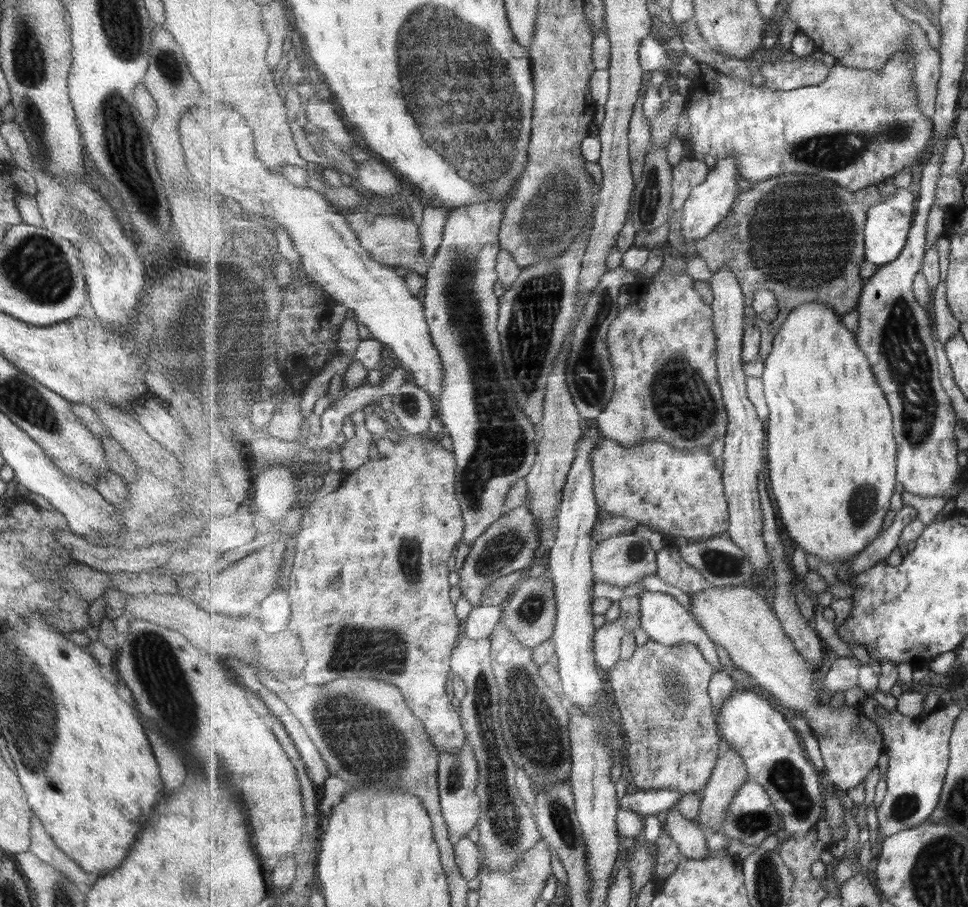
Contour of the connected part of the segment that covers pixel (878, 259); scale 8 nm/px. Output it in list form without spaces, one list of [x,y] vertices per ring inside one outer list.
[[[897,187],[892,196],[883,196],[883,201],[877,207],[869,209],[866,220],[866,260],[878,264],[879,267],[897,260],[908,244],[915,215],[915,194],[908,188]]]

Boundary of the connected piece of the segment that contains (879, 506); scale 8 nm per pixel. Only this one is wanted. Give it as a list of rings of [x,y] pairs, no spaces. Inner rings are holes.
[[[803,304],[797,308],[784,322],[774,340],[773,350],[769,358],[764,362],[764,391],[770,408],[770,423],[767,425],[769,450],[767,450],[767,460],[769,460],[768,471],[771,472],[771,486],[773,497],[780,510],[780,518],[788,531],[789,537],[797,543],[797,547],[803,552],[814,554],[820,559],[832,565],[840,565],[845,561],[855,559],[861,551],[864,551],[884,529],[885,517],[891,510],[891,503],[895,492],[895,482],[898,475],[898,445],[893,434],[893,414],[889,408],[889,402],[877,384],[877,378],[871,370],[871,364],[865,356],[865,352],[859,348],[856,333],[853,333],[845,324],[841,322],[841,317],[837,316],[831,308],[825,304]]]

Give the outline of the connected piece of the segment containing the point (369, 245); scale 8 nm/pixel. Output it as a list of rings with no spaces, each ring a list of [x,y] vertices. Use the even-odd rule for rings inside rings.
[[[342,211],[349,221],[353,232],[357,234],[357,240],[370,252],[378,263],[392,267],[402,268],[418,272],[421,276],[426,276],[430,266],[423,254],[420,228],[413,222],[413,219],[406,219],[399,215],[382,215],[365,212]]]

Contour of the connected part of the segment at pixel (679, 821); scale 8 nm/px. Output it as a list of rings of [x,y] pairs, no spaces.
[[[678,805],[667,812],[667,828],[679,846],[682,857],[703,860],[709,854],[706,833],[693,820],[681,814]]]

